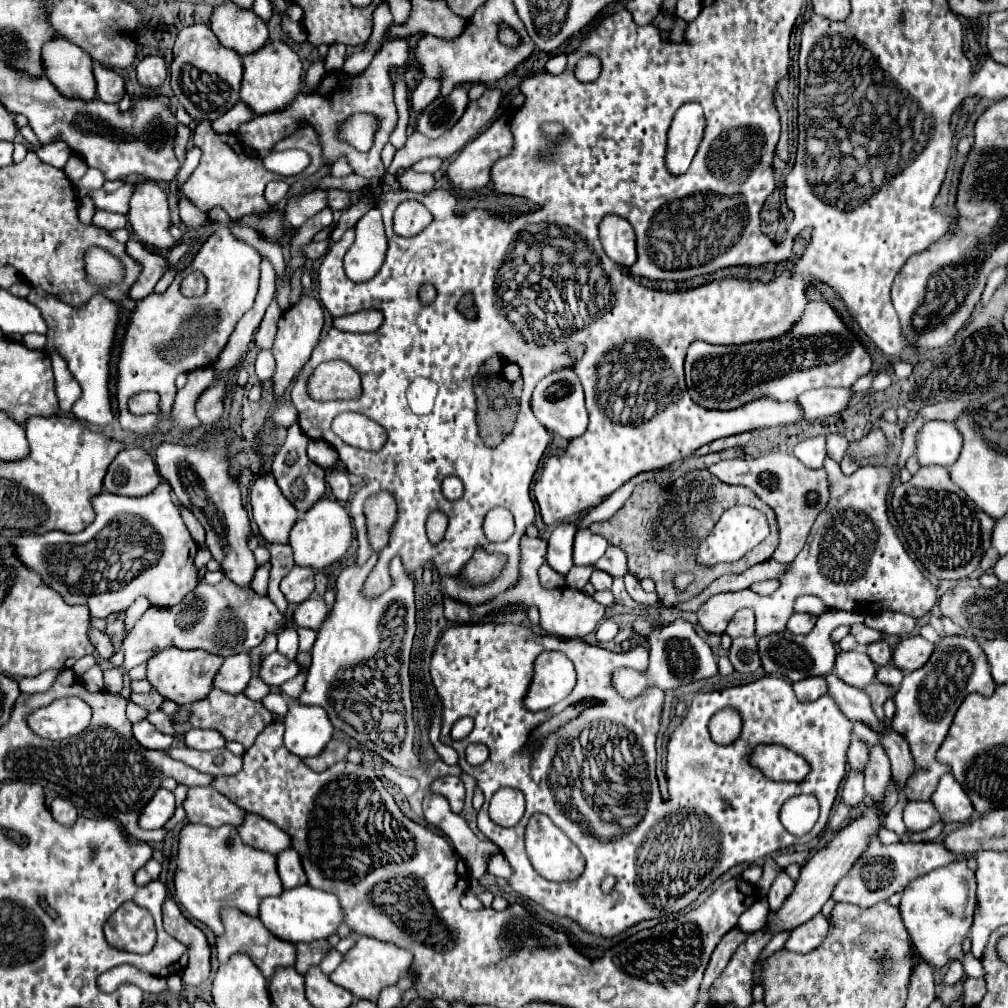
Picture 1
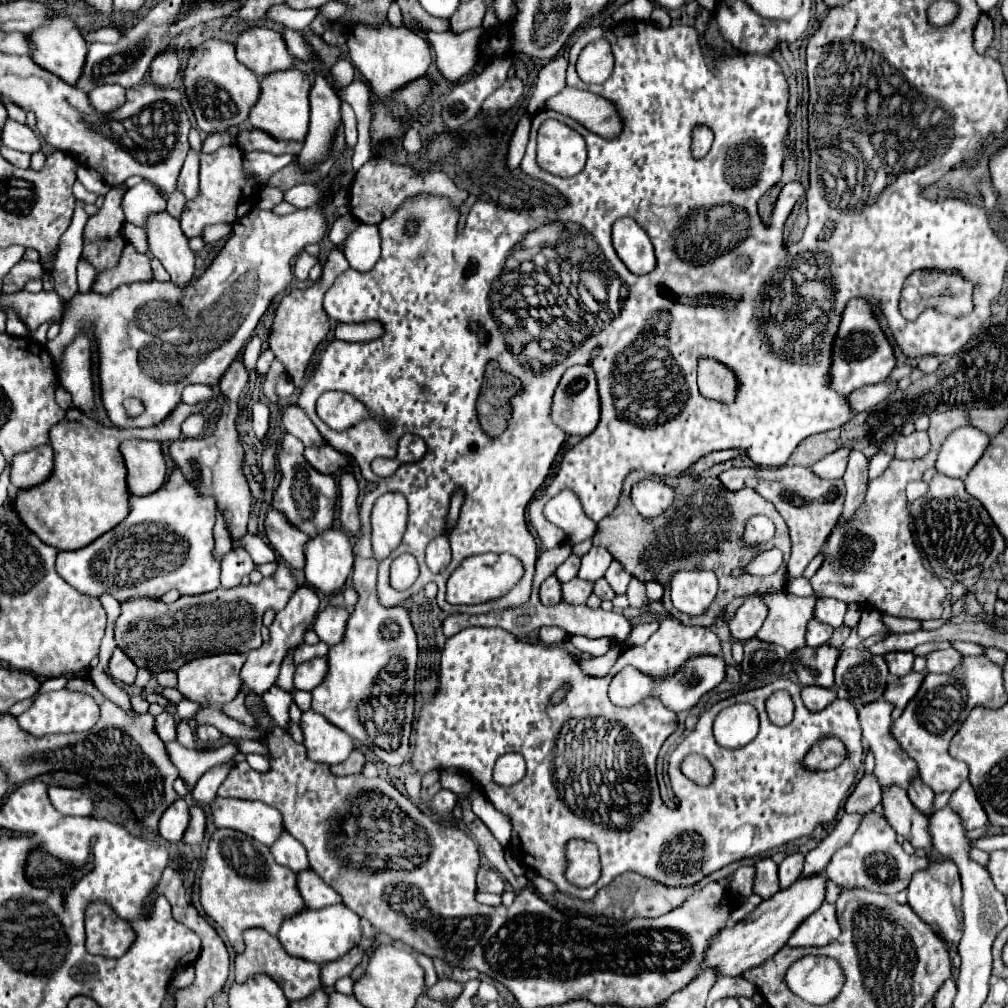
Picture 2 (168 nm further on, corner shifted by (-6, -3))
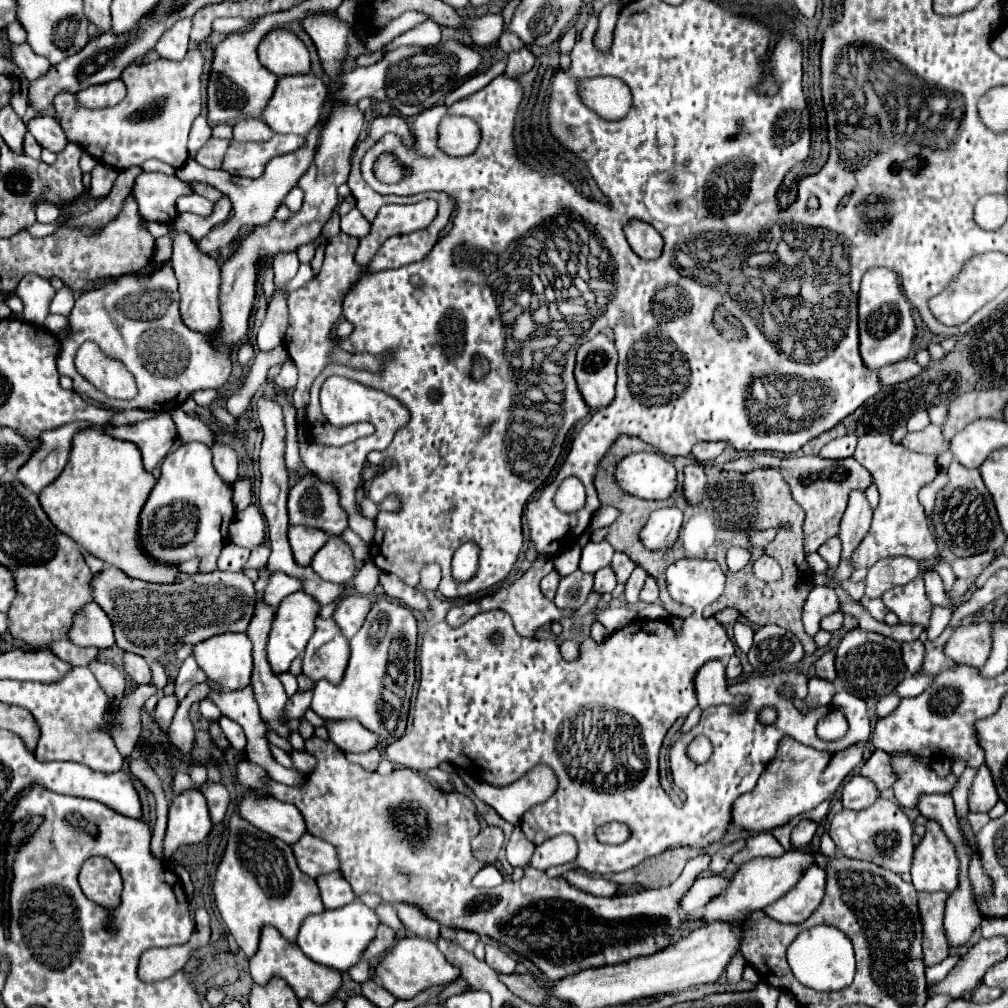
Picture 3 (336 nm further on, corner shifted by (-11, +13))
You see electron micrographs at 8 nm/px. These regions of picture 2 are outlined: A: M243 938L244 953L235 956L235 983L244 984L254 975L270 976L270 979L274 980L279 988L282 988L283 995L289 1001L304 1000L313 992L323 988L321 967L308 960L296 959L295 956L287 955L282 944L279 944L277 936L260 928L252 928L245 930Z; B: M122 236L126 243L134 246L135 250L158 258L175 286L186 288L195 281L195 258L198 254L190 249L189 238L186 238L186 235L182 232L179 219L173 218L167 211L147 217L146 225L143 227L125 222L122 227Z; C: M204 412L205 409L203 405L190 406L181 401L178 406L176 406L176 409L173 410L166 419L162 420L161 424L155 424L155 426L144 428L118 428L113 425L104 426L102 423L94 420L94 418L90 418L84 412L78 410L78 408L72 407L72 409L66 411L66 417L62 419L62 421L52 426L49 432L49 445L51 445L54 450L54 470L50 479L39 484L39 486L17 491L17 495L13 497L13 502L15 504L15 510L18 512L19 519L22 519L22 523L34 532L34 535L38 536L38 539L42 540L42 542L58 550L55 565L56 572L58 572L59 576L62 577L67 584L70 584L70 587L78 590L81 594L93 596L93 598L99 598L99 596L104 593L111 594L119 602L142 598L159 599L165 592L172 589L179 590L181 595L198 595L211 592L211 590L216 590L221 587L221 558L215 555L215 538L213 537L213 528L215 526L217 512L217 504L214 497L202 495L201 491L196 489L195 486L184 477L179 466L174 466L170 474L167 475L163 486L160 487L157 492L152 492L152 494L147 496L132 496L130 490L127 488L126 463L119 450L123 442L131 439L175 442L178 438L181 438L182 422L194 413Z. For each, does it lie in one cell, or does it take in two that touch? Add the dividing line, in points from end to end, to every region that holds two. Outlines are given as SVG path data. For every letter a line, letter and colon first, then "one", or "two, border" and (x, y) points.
A: one
B: two, border (143, 226), (146, 240), (149, 254)
C: two, border (132, 496), (129, 499), (128, 514), (114, 527), (82, 547), (58, 551)

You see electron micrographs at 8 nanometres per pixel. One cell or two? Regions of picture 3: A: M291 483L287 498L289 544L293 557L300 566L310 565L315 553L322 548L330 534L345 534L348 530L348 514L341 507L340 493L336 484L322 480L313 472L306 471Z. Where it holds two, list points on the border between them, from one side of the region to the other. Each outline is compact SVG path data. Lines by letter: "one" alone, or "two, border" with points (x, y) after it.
A: two, border (290, 525), (302, 524), (316, 527), (325, 531), (328, 535)

